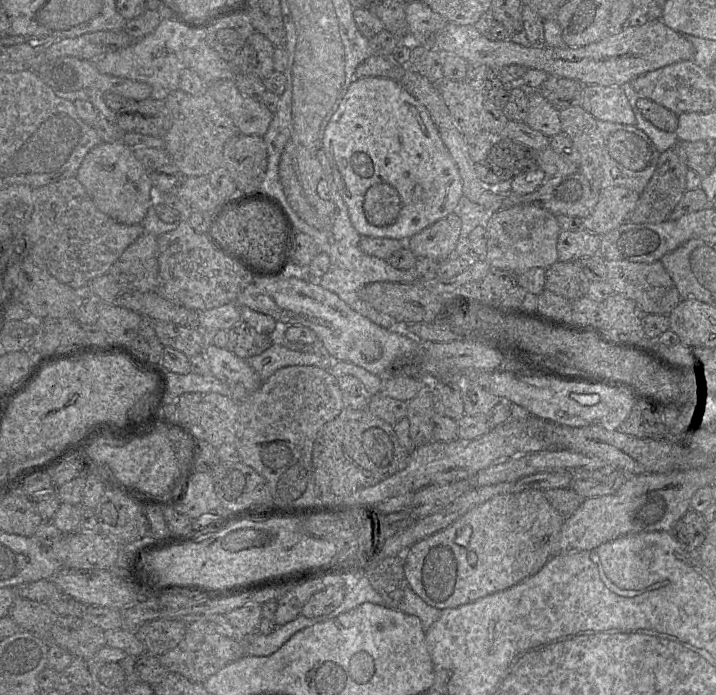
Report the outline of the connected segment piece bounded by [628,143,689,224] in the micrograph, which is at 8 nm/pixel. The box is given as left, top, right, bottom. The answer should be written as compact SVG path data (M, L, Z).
M678 143L664 152L661 152L657 161L656 168L646 185L644 191L640 194L635 209L628 218L628 223L661 223L668 219L670 213L675 208L683 193L687 191L686 173L688 172L686 153L678 148Z

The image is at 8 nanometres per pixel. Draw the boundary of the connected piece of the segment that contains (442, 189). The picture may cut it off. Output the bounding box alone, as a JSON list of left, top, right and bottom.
[322,79,462,241]

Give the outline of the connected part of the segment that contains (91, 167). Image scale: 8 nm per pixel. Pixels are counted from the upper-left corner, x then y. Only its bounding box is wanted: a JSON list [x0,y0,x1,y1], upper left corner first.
[76,140,155,225]

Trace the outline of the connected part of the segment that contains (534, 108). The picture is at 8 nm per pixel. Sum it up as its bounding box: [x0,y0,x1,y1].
[524,90,561,138]

